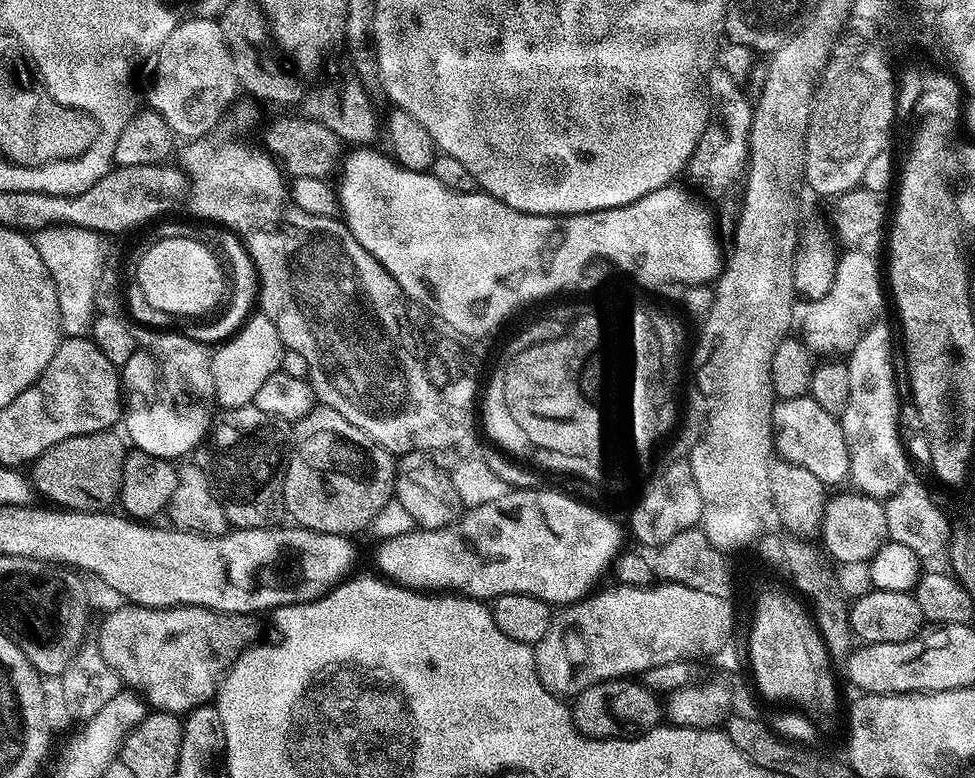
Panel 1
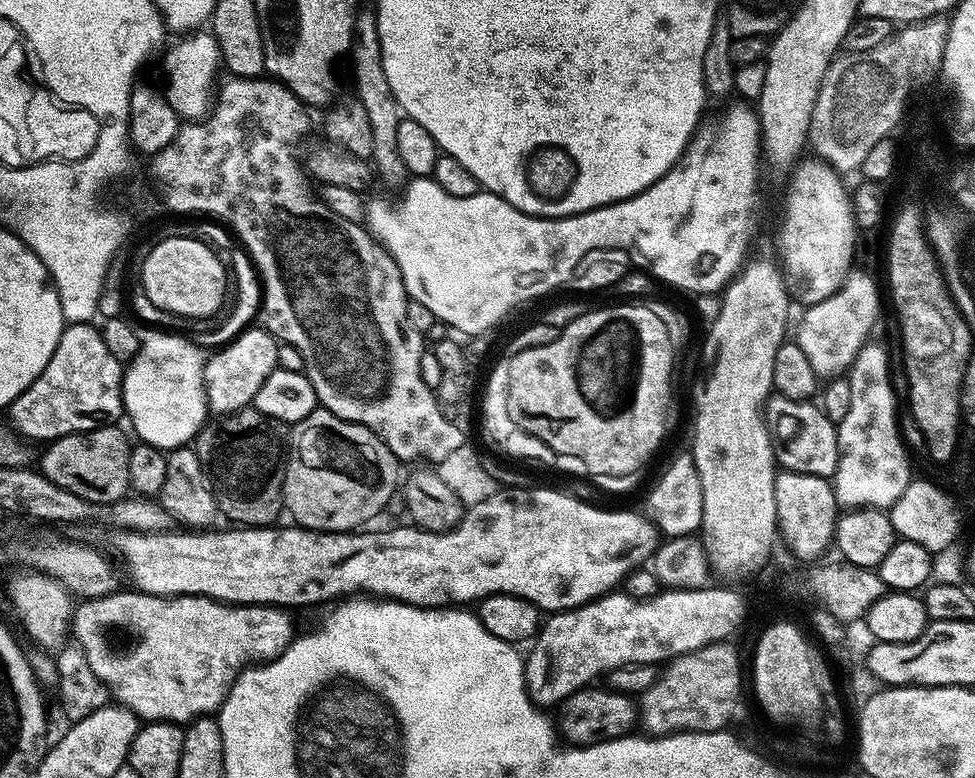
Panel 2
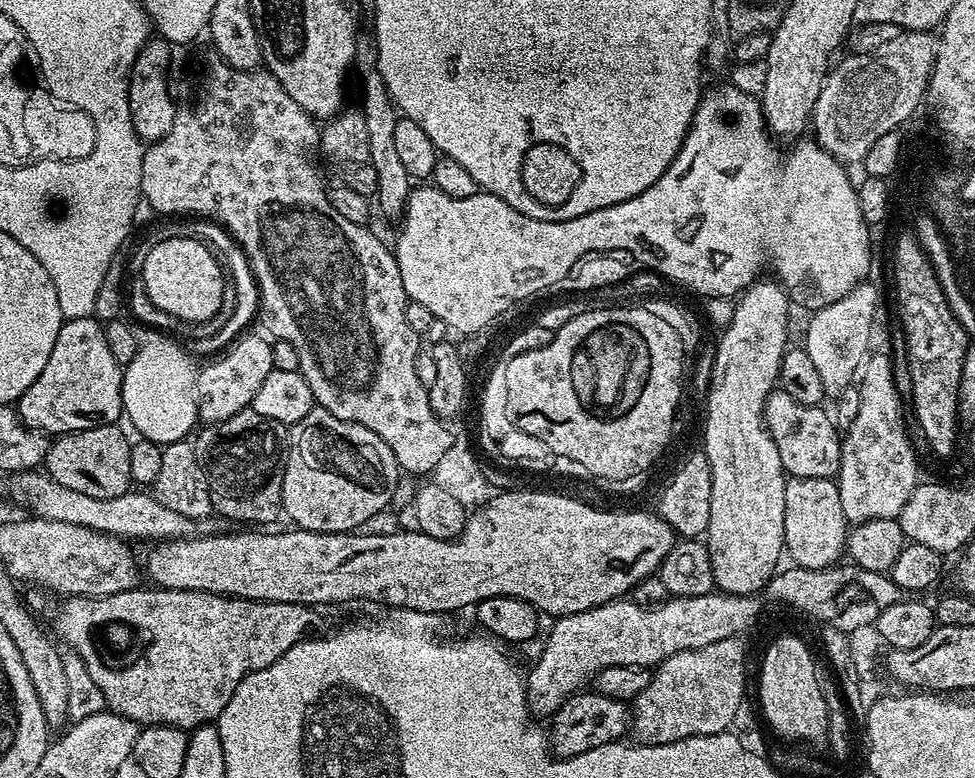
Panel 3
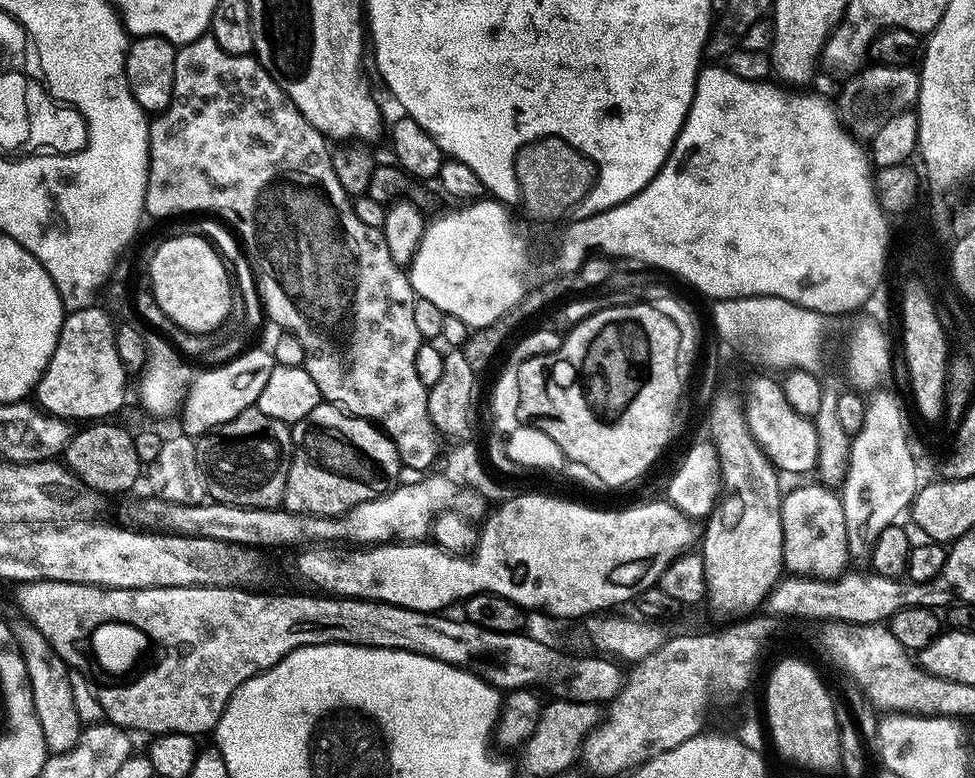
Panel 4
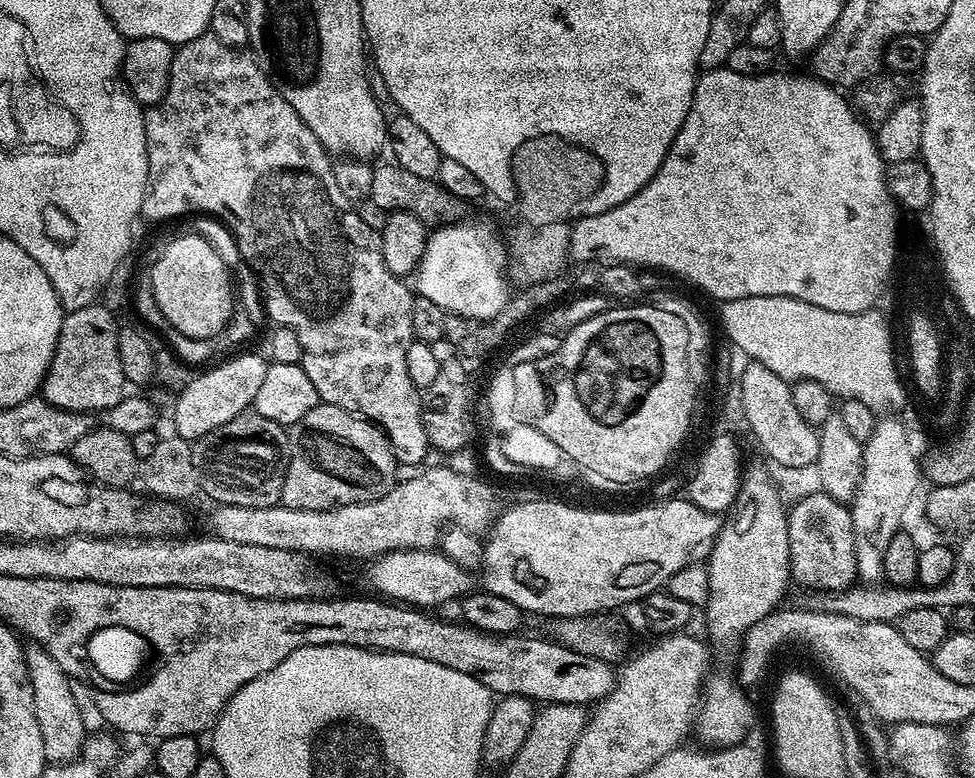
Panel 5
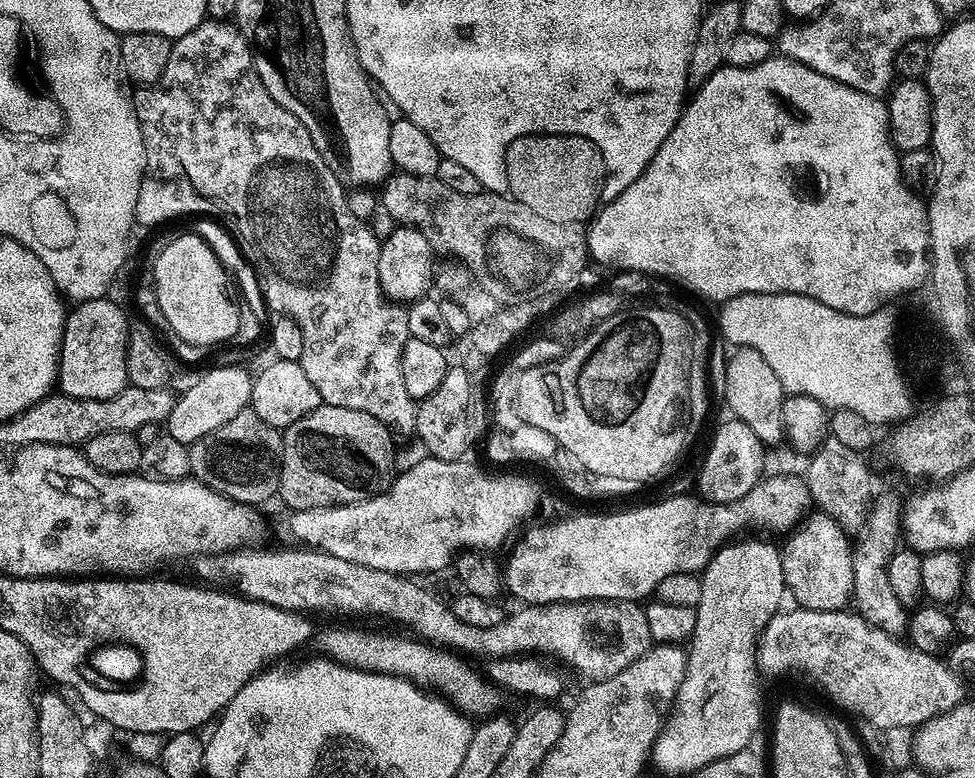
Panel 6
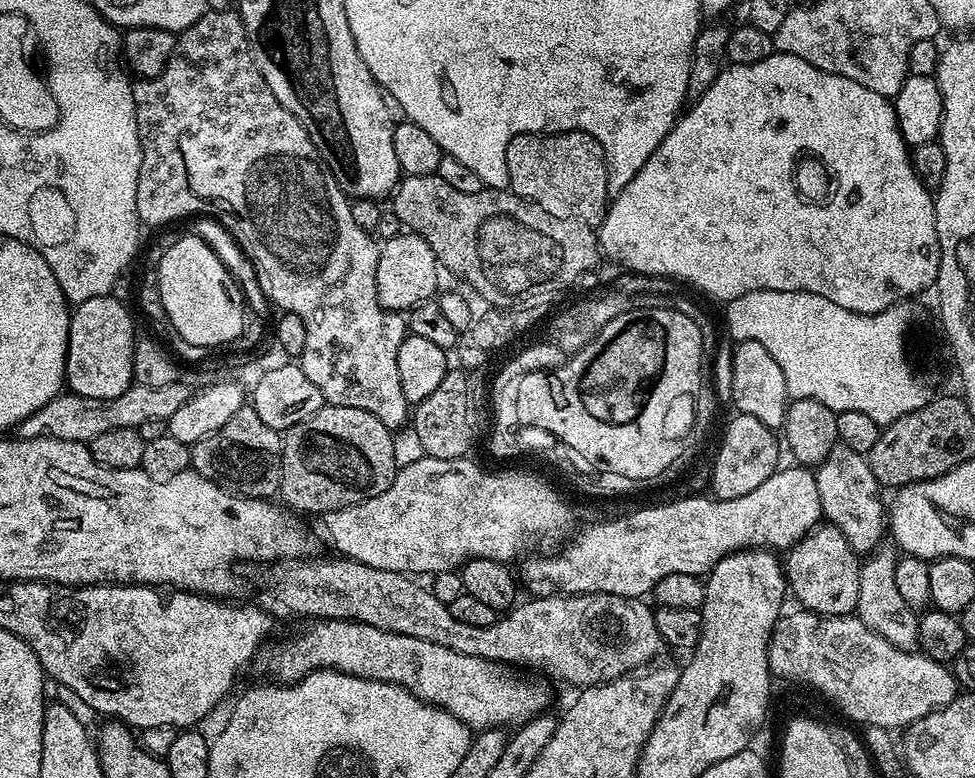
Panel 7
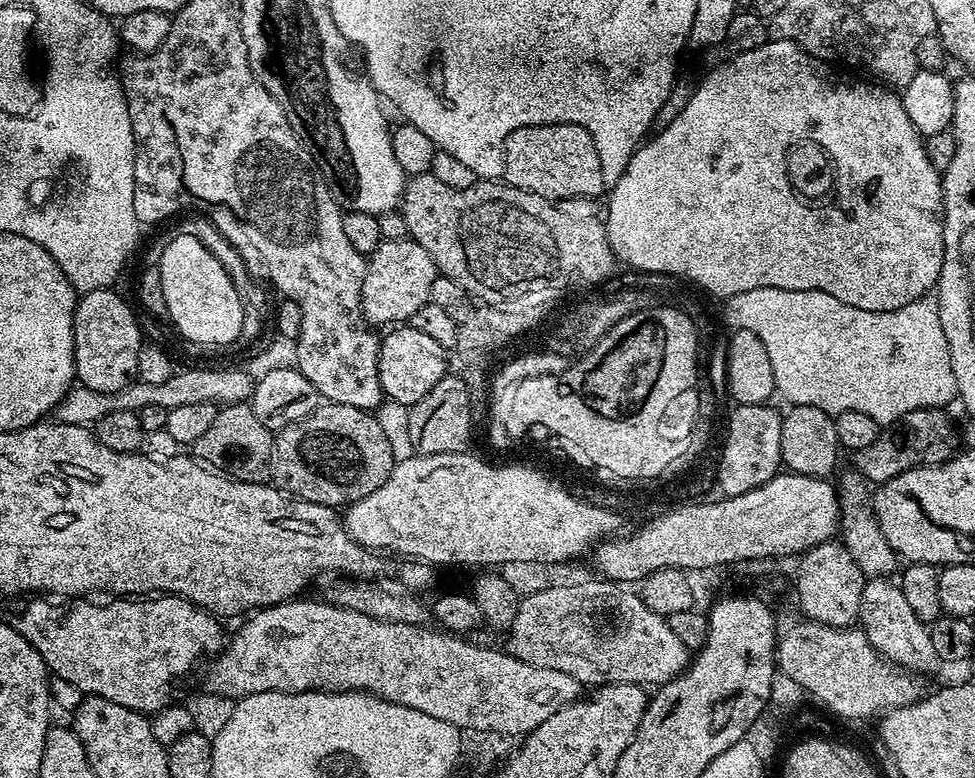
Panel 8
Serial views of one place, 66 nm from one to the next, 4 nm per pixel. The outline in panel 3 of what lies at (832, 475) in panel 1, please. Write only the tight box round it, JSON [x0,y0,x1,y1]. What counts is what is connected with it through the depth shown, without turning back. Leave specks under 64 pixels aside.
[764,390,841,478]

